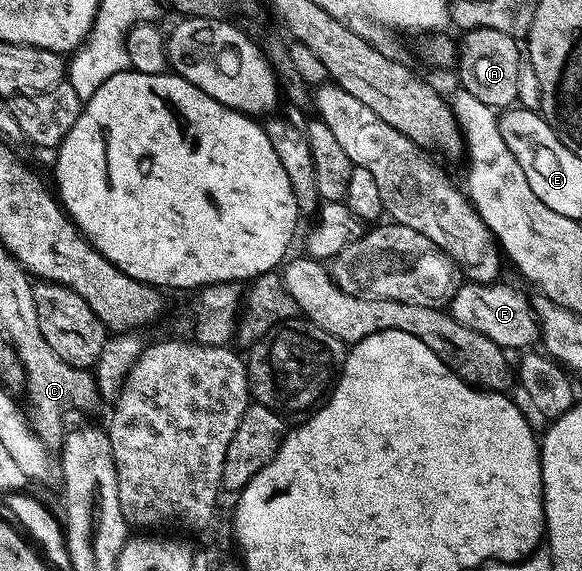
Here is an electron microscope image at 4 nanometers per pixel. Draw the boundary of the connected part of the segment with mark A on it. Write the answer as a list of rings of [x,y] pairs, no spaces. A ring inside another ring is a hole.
[[[481,27],[481,28],[472,28],[468,29],[467,31],[464,31],[462,33],[463,38],[460,37],[460,40],[458,41],[458,52],[457,52],[457,62],[456,62],[456,69],[459,70],[459,78],[462,82],[460,84],[462,86],[462,89],[466,92],[469,92],[472,94],[473,97],[477,98],[479,102],[483,102],[484,105],[489,106],[490,108],[494,110],[505,110],[509,107],[512,107],[513,105],[516,105],[518,103],[518,78],[519,78],[519,70],[520,66],[523,63],[523,50],[521,47],[521,50],[518,46],[520,44],[518,42],[518,39],[516,37],[513,37],[511,35],[505,35],[502,31],[499,30],[491,30],[489,27]]]

